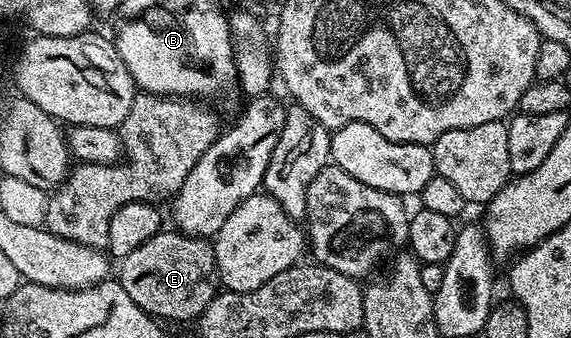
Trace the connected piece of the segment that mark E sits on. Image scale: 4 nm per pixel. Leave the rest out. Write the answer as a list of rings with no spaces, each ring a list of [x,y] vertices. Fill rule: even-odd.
[[[166,228],[152,235],[147,242],[140,244],[140,248],[136,248],[136,252],[128,252],[128,256],[120,260],[119,266],[122,267],[116,274],[116,281],[145,314],[158,320],[167,318],[170,322],[186,322],[189,318],[197,319],[213,300],[220,286],[213,245],[205,238],[183,234],[174,228]]]

